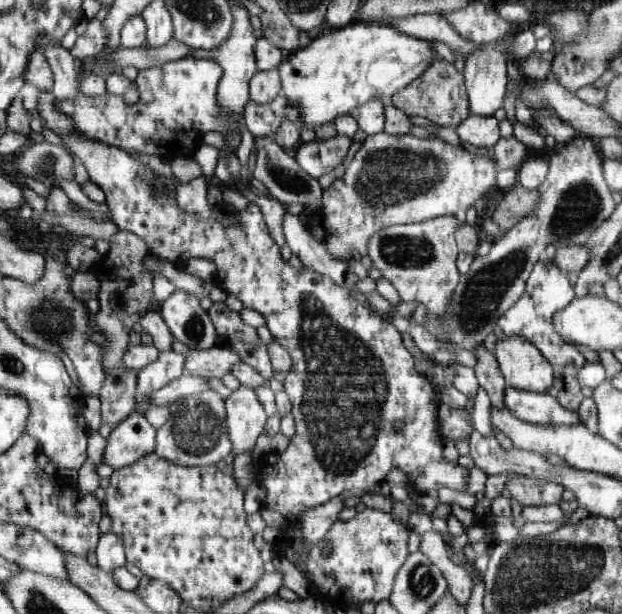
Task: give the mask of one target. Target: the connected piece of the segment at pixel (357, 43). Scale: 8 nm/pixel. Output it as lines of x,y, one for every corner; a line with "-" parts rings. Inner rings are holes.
352,22
337,30
320,31
306,48
290,54
278,66
282,94
290,105
297,107
305,127
319,127
331,123
339,116
348,115
351,108
360,107
371,100
392,97
411,85
417,77
423,76
436,61
431,42
407,35
399,29
380,22

